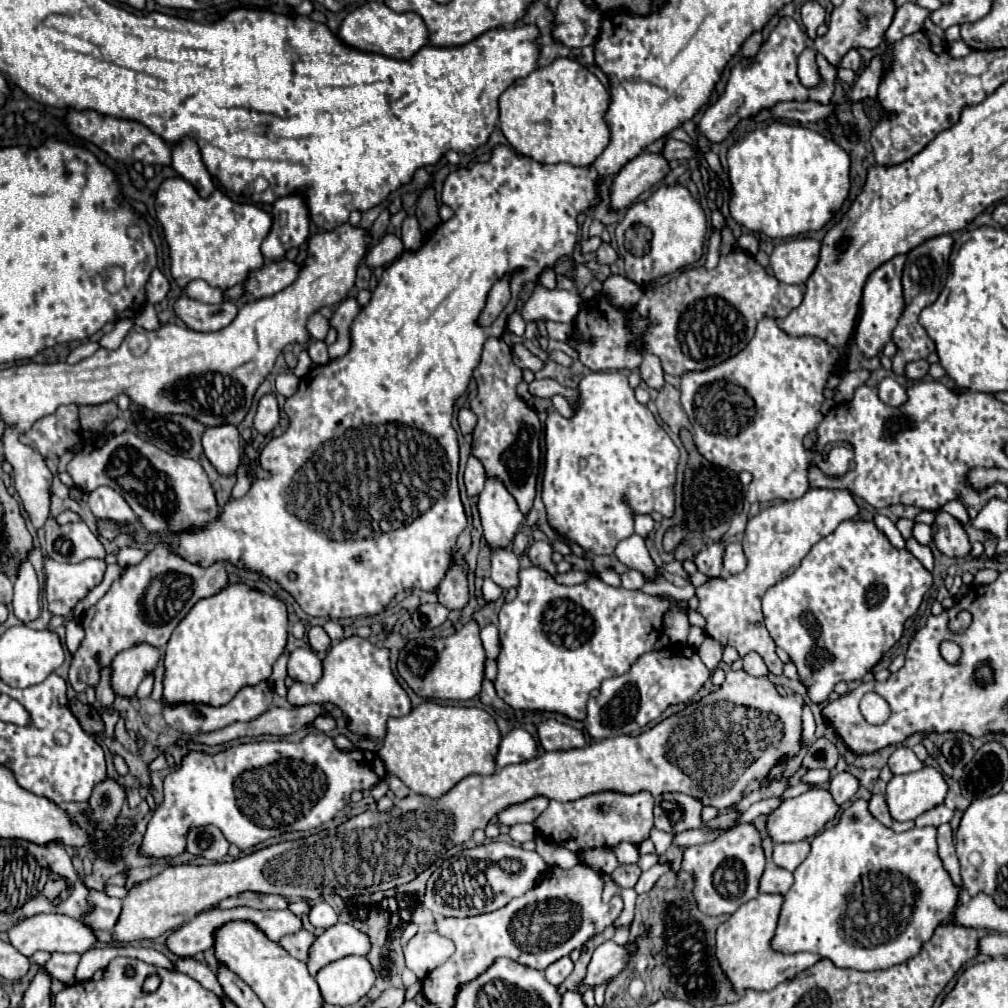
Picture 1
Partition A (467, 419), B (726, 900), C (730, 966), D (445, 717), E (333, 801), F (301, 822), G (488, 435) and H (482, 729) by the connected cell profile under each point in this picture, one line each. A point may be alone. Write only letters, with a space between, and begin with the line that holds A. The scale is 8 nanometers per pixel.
A
B
C
D H
E F
G

